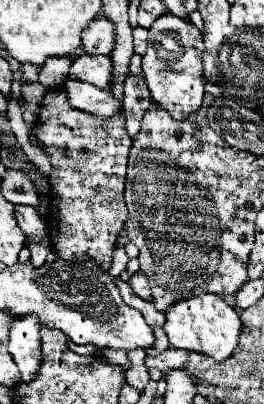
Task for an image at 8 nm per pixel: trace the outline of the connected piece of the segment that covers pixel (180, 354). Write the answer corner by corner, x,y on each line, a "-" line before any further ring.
168,348
162,354
158,354
156,358
148,356
146,358
146,364
148,364
148,368
150,366
156,366
160,372
170,372
174,368
184,368
184,362
188,360
188,356
190,356
190,352
186,352
186,350

